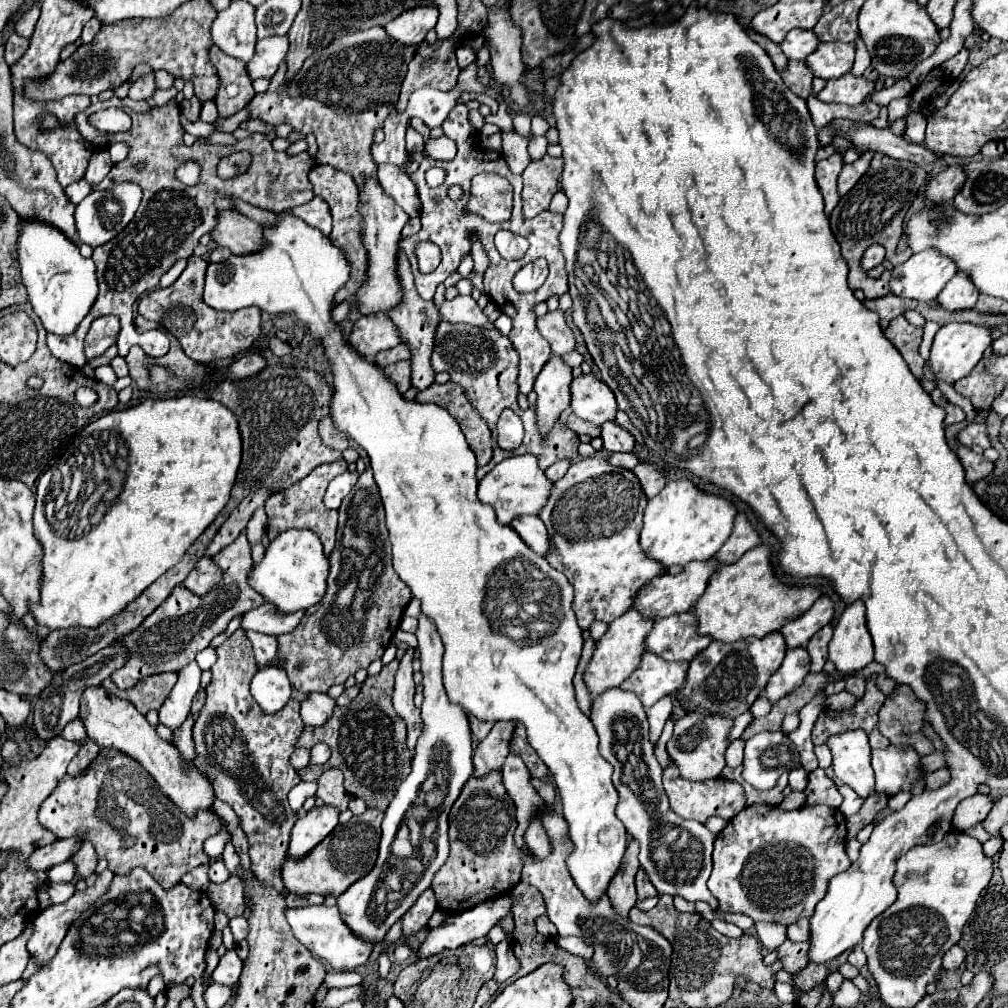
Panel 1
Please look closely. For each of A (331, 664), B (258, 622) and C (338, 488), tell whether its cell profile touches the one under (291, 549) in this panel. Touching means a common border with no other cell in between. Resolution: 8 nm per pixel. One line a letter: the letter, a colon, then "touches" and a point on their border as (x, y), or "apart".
A: touches (326, 585)
B: touches (283, 611)
C: apart

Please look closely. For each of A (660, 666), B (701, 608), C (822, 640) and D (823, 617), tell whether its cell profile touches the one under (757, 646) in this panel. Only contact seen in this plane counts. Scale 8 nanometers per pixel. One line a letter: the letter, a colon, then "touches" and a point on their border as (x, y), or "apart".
A: touches (685, 679)
B: touches (746, 637)
C: apart
D: touches (784, 639)

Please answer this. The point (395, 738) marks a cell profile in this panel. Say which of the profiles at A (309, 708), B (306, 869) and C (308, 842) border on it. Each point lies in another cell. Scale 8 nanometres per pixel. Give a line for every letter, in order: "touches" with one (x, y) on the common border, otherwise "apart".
A: touches (322, 724)
B: touches (376, 807)
C: apart

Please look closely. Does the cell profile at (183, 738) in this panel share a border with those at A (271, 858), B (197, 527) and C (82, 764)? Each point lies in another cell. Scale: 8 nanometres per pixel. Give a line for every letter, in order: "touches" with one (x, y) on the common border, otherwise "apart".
A: touches (193, 743)
B: apart
C: apart

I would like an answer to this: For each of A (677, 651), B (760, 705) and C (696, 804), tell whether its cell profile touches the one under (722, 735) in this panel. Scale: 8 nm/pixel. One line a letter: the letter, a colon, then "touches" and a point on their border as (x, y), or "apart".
A: apart
B: apart
C: touches (687, 777)

